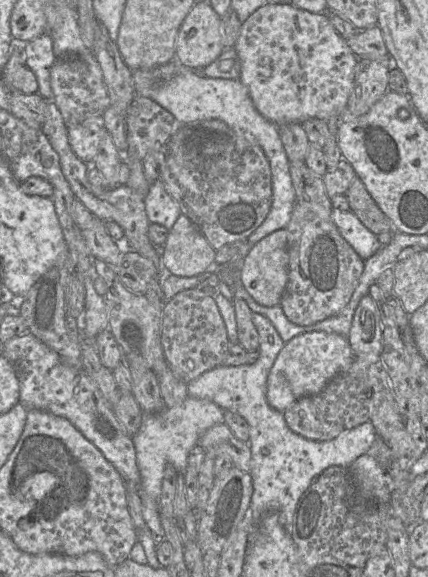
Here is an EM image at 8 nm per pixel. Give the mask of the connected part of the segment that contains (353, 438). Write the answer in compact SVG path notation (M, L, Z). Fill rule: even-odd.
M252 312L252 322L259 334L258 360L251 365L221 364L207 370L187 383L187 393L190 397L210 400L224 410L237 412L249 424L253 482L247 517L249 533L270 515L277 516L279 523L289 532L298 501L315 478L330 466L349 467L359 456L368 453L378 435L370 421L325 441L307 439L293 432L285 421L284 412L272 408L266 396L269 372L285 342L266 316Z

